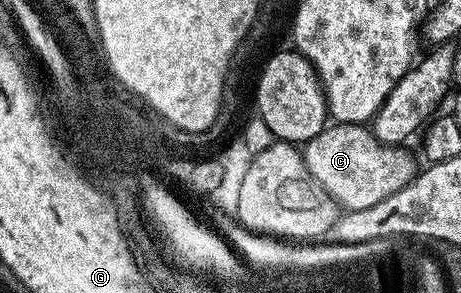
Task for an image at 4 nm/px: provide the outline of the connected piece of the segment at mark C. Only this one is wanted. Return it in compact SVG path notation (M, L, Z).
M337 122L323 128L320 134L304 144L306 165L314 181L339 206L352 211L375 206L382 199L411 184L416 175L416 167L406 150L402 146L379 143L369 127Z

